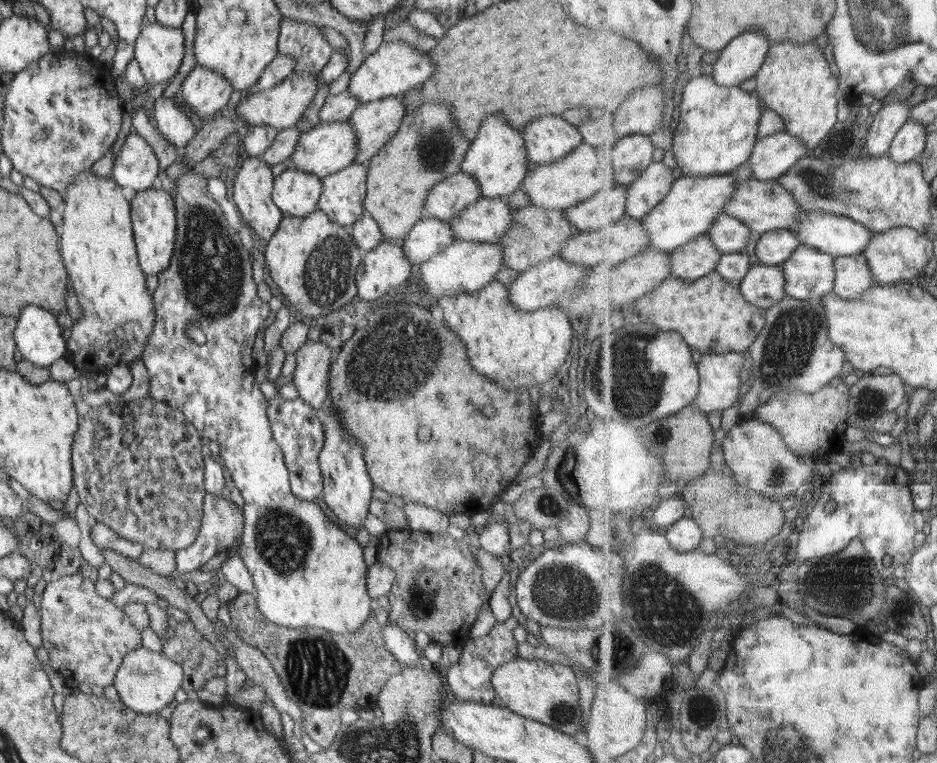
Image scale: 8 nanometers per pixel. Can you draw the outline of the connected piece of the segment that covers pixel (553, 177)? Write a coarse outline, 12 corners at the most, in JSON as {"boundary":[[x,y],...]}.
{"boundary":[[583,143],[528,171],[532,207],[566,210],[619,187],[615,161]]}

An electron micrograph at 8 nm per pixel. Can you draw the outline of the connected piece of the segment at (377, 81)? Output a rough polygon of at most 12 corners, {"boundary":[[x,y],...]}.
{"boundary":[[382,42],[350,80],[360,104],[431,78],[428,52]]}

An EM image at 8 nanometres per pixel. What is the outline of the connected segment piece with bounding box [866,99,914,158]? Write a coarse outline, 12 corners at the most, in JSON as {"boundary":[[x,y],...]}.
{"boundary":[[907,99],[884,106],[867,136],[866,155],[889,154],[910,122]]}

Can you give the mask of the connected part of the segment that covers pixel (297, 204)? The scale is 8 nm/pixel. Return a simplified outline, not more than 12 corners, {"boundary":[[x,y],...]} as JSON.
{"boundary":[[289,166],[271,194],[284,216],[318,209],[322,179]]}

